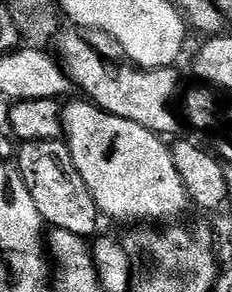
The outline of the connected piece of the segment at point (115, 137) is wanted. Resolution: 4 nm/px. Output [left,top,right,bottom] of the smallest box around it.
[62,100,189,224]

